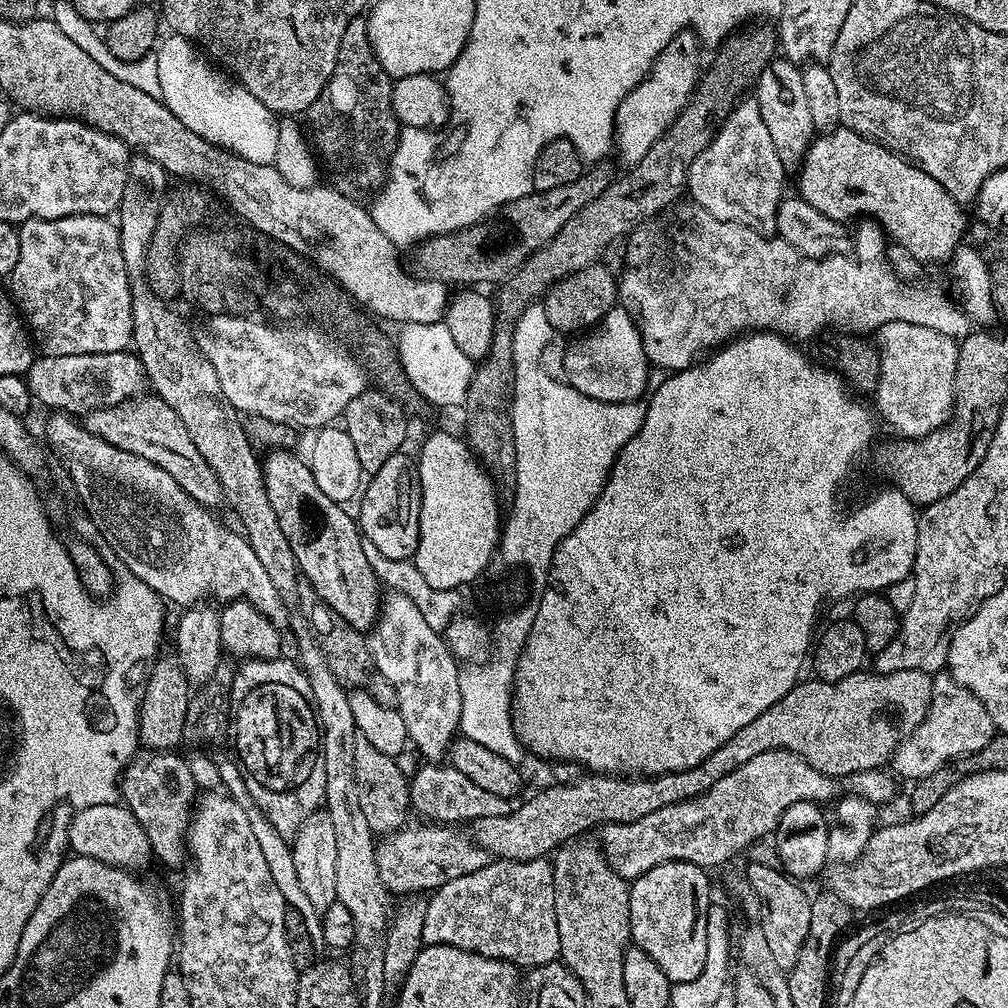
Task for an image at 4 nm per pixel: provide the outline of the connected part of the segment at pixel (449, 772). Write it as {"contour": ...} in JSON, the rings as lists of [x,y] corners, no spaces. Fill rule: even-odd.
{"contour":[[[428,762],[409,781],[409,803],[425,819],[443,824],[470,824],[478,818],[505,817],[512,812],[513,803],[498,794],[487,793],[470,778],[454,770],[451,764]]]}

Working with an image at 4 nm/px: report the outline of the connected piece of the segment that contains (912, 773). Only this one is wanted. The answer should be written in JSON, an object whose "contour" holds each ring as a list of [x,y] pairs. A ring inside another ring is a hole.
{"contour":[[[941,670],[932,676],[932,701],[926,718],[896,747],[890,768],[901,781],[915,782],[932,774],[943,764],[961,757],[973,756],[992,741],[994,725],[986,706],[966,686],[956,681],[951,672]]]}

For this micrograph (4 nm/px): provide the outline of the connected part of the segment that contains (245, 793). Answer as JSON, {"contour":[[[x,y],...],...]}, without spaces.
{"contour":[[[231,757],[222,759],[218,764],[218,774],[227,787],[226,792],[233,800],[242,806],[242,810],[246,811],[246,816],[253,827],[254,838],[258,841],[258,846],[262,848],[262,854],[265,855],[266,864],[270,869],[270,876],[274,880],[275,886],[281,891],[285,905],[294,912],[297,912],[306,923],[306,928],[310,933],[311,941],[320,946],[324,944],[324,935],[322,934],[321,922],[323,917],[317,908],[311,905],[310,898],[302,893],[302,886],[299,885],[298,876],[295,873],[294,858],[291,845],[287,839],[278,834],[276,830],[269,824],[269,820],[261,814],[260,808],[250,797],[249,790],[246,789],[244,776],[240,773],[239,765],[235,759]]]}

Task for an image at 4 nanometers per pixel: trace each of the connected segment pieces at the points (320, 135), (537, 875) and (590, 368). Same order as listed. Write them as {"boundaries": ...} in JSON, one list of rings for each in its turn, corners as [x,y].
{"boundaries":[[[[363,15],[354,17],[342,33],[342,42],[338,42],[338,58],[332,71],[332,77],[324,87],[323,94],[308,107],[307,131],[310,133],[310,144],[322,165],[323,171],[328,171],[331,187],[337,188],[342,194],[352,200],[363,201],[363,196],[371,197],[384,187],[384,181],[389,179],[392,155],[400,137],[402,127],[394,114],[392,105],[393,79],[382,70],[382,62],[374,54],[374,46],[370,46],[368,22]]],[[[493,859],[482,870],[454,878],[446,886],[437,888],[427,897],[426,922],[422,922],[425,945],[445,944],[482,954],[486,958],[505,960],[521,970],[531,970],[551,964],[559,957],[558,918],[554,918],[554,874],[547,859],[497,860]]],[[[611,308],[599,324],[573,340],[576,341],[564,352],[562,376],[574,390],[607,404],[639,400],[645,395],[650,371],[648,355],[640,337],[640,326],[626,308]]]]}

